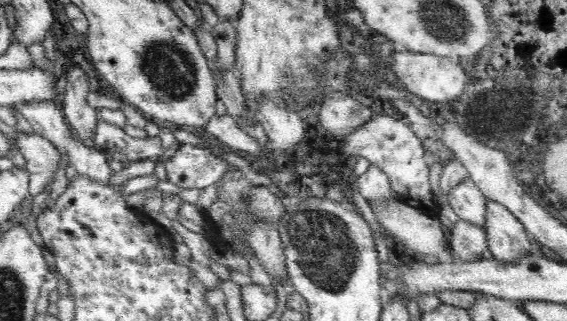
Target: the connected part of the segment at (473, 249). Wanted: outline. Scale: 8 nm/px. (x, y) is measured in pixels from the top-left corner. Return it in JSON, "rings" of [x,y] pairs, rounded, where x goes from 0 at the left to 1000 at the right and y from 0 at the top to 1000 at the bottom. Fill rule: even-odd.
{"rings":[[[810,682],[797,710],[794,745],[795,794],[801,807],[840,813],[861,773],[857,710],[824,685]]]}

